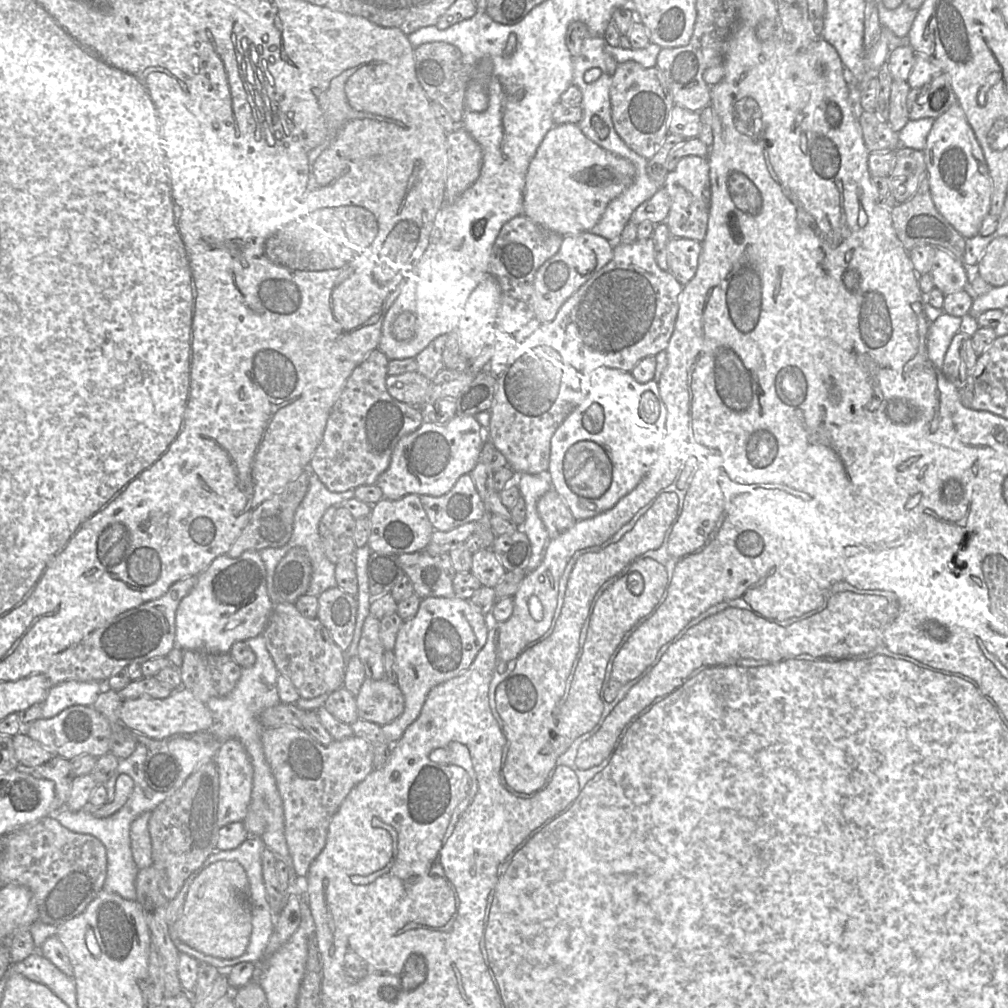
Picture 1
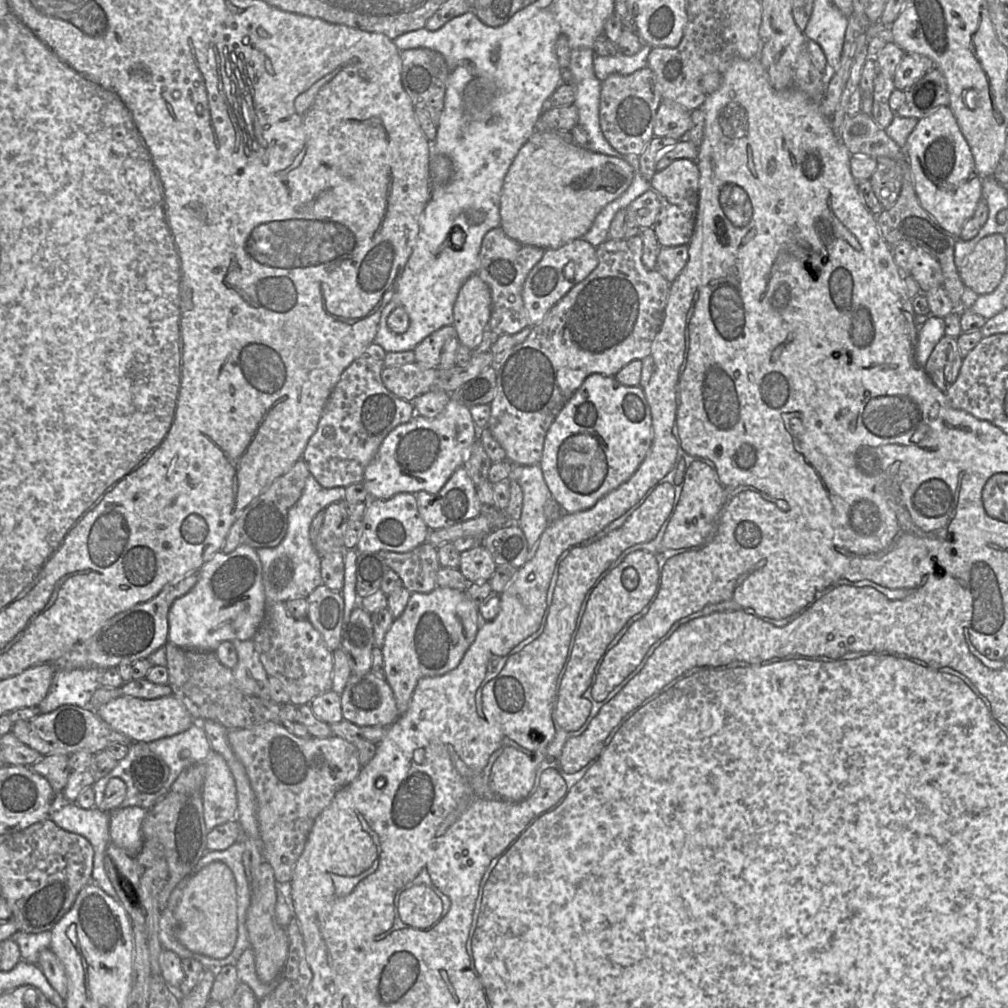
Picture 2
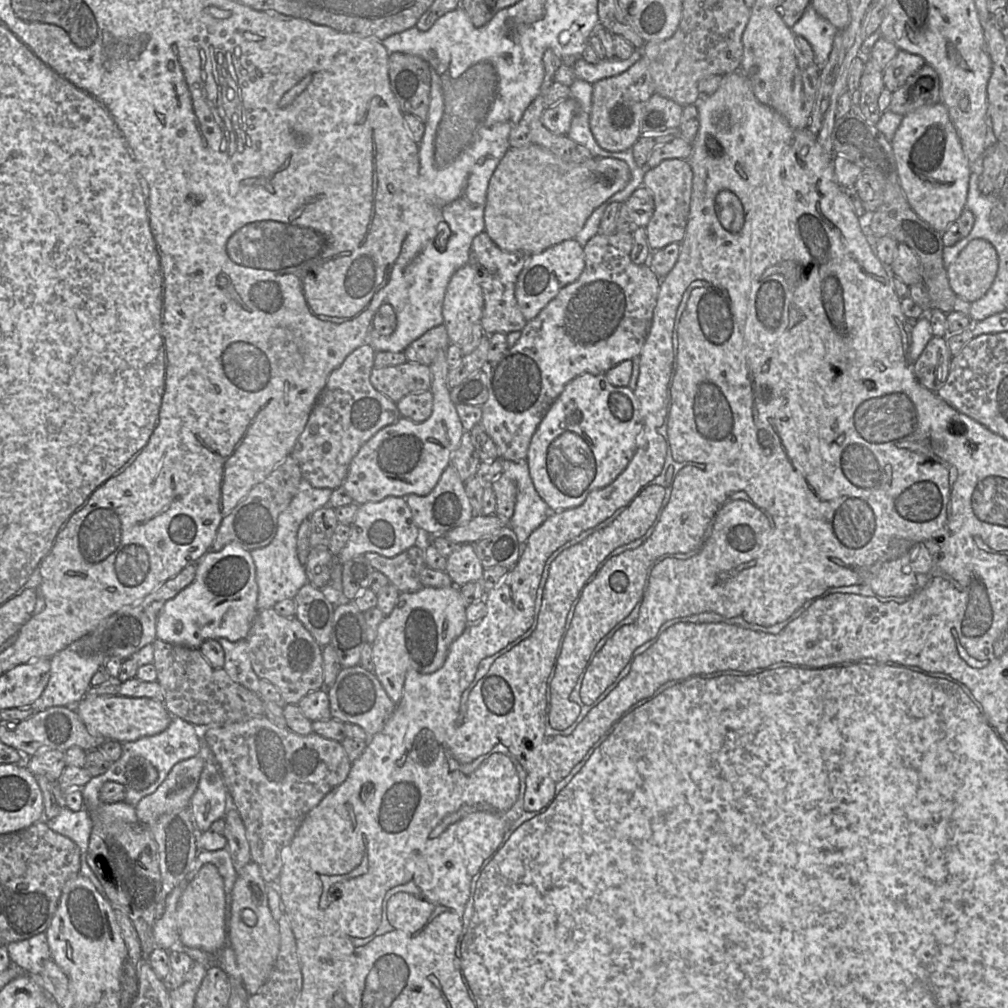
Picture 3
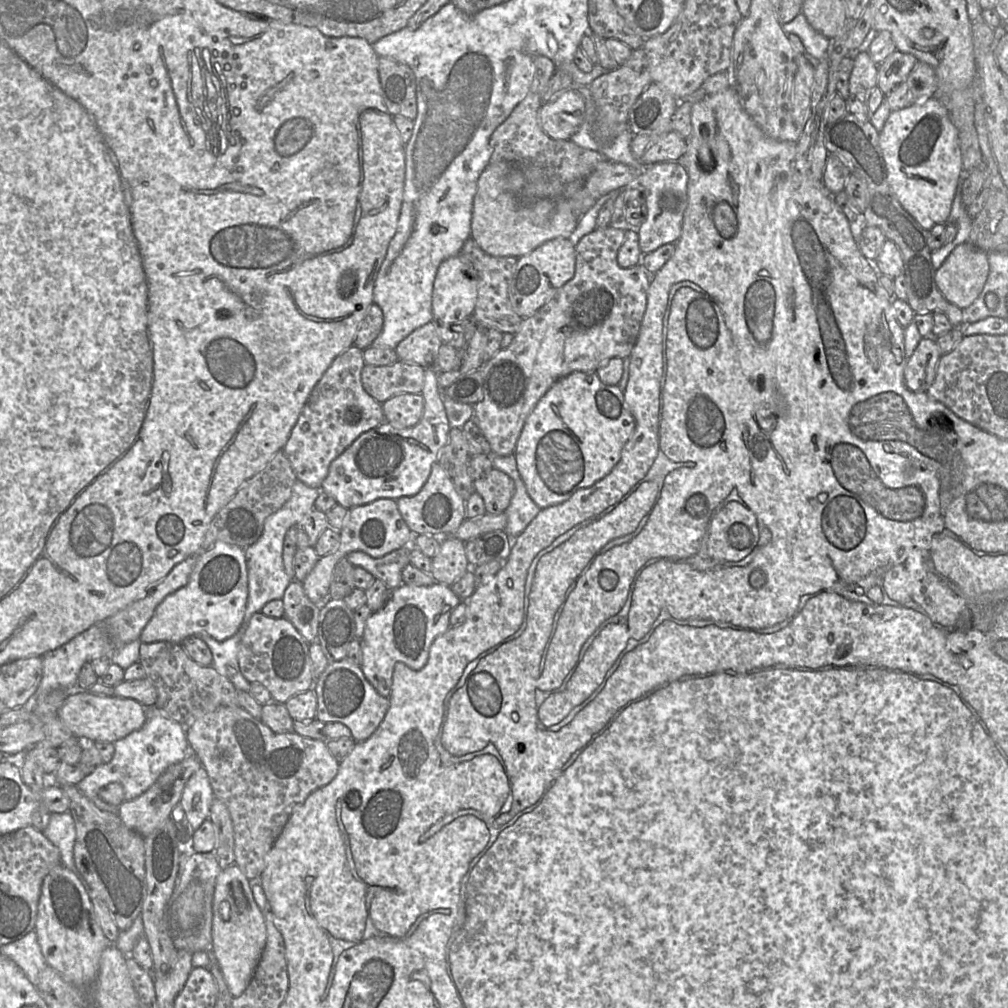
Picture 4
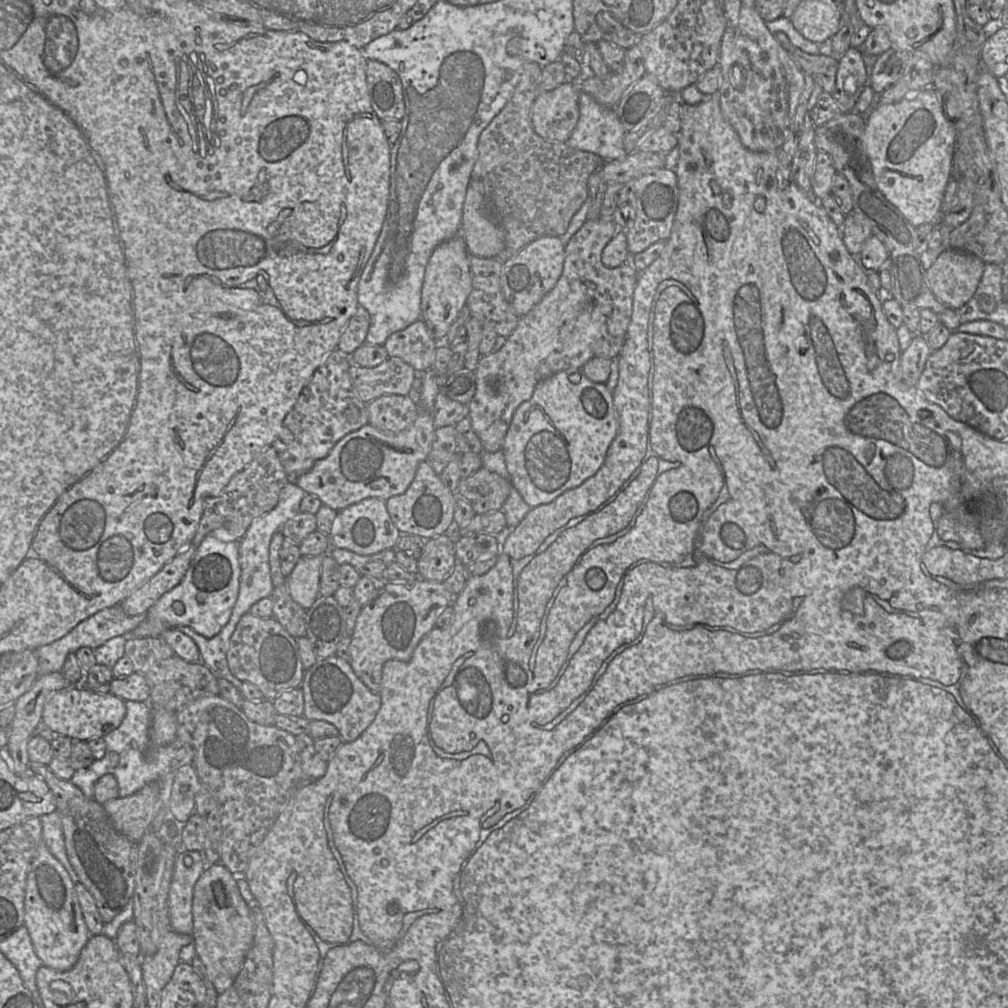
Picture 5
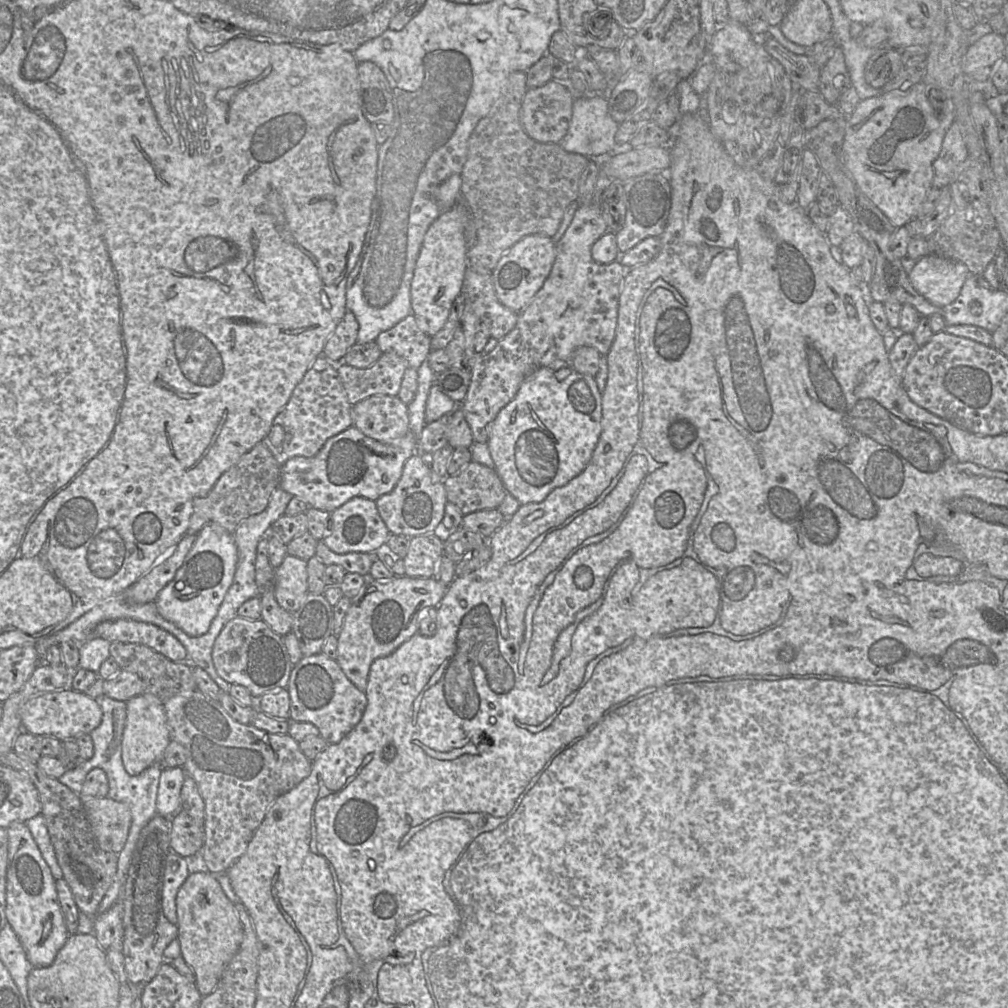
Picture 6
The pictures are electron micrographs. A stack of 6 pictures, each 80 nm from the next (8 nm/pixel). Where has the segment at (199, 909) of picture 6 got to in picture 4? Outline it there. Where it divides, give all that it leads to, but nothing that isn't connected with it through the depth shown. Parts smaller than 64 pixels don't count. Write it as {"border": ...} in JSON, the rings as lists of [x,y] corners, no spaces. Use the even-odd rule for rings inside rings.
{"border":[[[230,865],[216,877],[213,895],[204,918],[211,922],[211,953],[226,983],[226,995],[241,995],[259,963],[267,940],[264,913],[253,897],[250,879],[236,865]]]}

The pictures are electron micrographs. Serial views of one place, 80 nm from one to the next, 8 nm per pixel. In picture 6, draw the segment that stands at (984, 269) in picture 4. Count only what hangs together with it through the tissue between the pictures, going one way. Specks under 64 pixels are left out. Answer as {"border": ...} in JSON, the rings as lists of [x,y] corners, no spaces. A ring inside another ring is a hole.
{"border":[[[939,255],[918,259],[909,273],[915,290],[939,307],[957,299],[969,276],[971,274],[965,264]]]}

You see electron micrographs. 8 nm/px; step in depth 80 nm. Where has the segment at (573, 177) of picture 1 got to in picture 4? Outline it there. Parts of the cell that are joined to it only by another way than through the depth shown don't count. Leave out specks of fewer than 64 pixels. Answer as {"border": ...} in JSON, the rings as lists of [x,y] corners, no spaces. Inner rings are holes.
{"border":[[[612,161],[599,164],[596,169],[585,179],[583,186],[573,182],[561,191],[556,197],[539,198],[533,202],[523,202],[508,187],[507,173],[509,167],[507,162],[490,162],[478,179],[477,191],[473,201],[471,218],[471,239],[487,254],[495,257],[516,257],[527,255],[549,240],[556,238],[569,239],[575,230],[580,217],[600,198],[614,191],[622,191],[624,188],[634,184],[637,174],[631,167]]]}

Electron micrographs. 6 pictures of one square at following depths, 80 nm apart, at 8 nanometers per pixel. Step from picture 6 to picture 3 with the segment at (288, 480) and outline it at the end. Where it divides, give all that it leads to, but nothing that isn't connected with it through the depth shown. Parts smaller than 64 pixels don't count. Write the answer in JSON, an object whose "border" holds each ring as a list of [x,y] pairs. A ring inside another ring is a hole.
{"border":[[[445,350],[432,364],[430,391],[433,395],[432,413],[423,422],[400,418],[380,429],[353,457],[341,487],[357,505],[379,502],[388,496],[405,497],[410,494],[425,496],[439,481],[443,471],[450,465],[452,453],[458,448],[465,432],[450,398],[447,385],[449,372]]]}

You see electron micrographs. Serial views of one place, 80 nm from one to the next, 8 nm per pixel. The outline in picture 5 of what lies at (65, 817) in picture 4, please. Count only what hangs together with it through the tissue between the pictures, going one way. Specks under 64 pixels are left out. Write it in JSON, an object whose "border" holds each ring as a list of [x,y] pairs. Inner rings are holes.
{"border":[[[52,812],[43,814],[39,818],[42,823],[42,840],[44,844],[54,858],[59,860],[67,870],[73,883],[79,882],[66,854],[61,816],[58,812]]]}

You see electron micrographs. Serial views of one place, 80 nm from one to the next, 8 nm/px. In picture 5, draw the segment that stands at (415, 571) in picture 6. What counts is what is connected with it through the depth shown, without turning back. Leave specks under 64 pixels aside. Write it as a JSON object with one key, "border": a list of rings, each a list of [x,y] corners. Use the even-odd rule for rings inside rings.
{"border":[[[439,535],[428,539],[417,558],[420,579],[442,583],[456,565],[455,537]]]}

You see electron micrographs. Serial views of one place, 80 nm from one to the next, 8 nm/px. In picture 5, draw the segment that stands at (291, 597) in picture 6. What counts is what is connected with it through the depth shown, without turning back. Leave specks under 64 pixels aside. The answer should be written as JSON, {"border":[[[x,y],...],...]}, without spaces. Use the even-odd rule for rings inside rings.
{"border":[[[328,555],[302,556],[286,578],[285,583],[290,596],[305,609],[309,608],[320,595],[320,569],[326,556]]]}

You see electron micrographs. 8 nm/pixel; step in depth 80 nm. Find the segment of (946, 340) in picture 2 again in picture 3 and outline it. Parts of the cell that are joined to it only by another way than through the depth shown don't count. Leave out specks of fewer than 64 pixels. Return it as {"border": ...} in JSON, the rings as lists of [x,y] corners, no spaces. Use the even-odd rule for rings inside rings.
{"border":[[[932,336],[914,362],[914,373],[919,383],[936,393],[947,379],[952,357],[946,336]]]}

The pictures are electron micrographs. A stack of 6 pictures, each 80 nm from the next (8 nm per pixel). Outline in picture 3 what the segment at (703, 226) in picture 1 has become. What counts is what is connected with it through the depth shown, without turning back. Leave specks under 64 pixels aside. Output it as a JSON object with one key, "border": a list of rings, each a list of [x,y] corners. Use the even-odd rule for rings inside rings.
{"border":[[[667,159],[654,168],[645,169],[643,186],[653,195],[654,212],[645,227],[652,251],[671,243],[681,243],[686,232],[692,195],[693,171],[685,159]]]}

